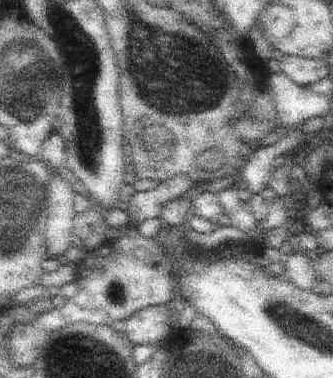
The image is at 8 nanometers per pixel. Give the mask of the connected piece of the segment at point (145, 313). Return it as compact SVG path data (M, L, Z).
M168 304L143 308L127 318L125 333L134 346L167 339L175 329L171 321L173 314Z

